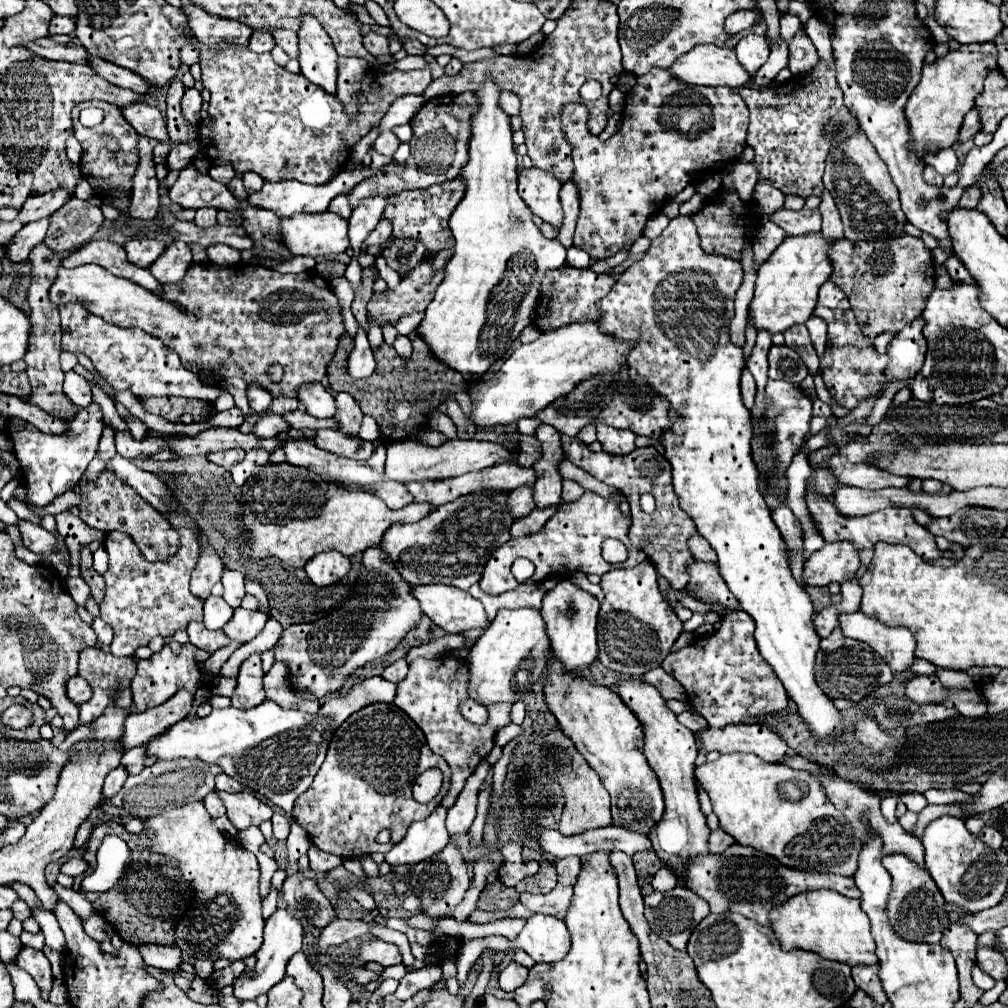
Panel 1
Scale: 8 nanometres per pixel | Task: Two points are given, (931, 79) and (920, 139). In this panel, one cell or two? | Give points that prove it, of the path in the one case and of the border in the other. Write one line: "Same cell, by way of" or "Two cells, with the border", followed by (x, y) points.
Same cell, by way of (935, 109)

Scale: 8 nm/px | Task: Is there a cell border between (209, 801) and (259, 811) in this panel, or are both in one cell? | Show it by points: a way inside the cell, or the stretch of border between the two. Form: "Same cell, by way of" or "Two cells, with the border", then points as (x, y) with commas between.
Two cells, with the border (217, 791), (218, 796), (223, 800), (224, 806), (226, 807), (226, 815)

